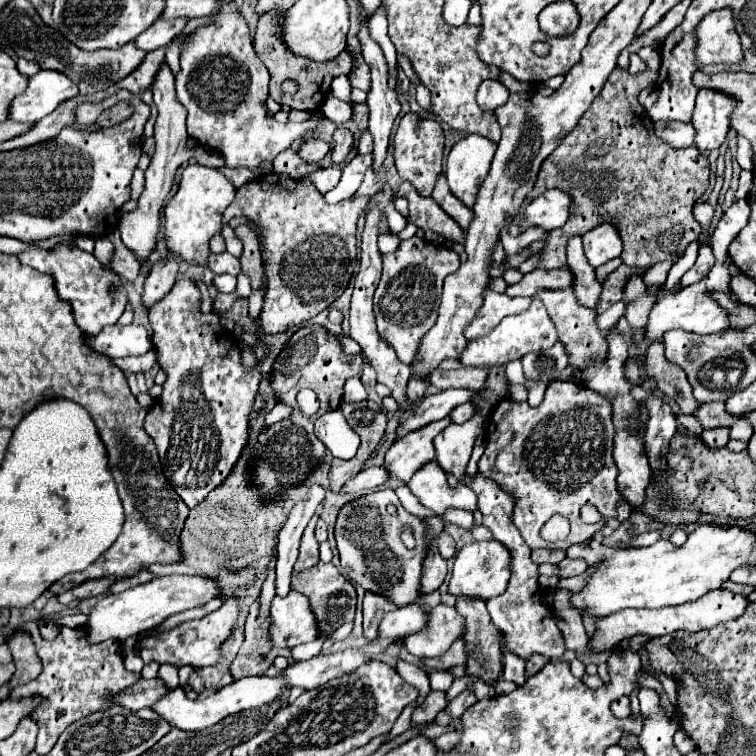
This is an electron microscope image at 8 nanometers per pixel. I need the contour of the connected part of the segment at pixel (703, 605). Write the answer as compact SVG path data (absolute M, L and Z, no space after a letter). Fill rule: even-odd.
M715 590L709 592L707 596L691 602L691 604L681 604L675 608L661 608L661 610L639 610L639 608L627 608L627 610L619 610L611 616L605 616L599 620L597 624L597 634L591 640L591 646L597 652L603 650L611 650L613 644L637 636L637 634L645 634L645 636L665 636L665 634L673 634L677 630L685 630L685 632L699 632L705 628L713 628L717 624L729 622L729 620L737 620L739 616L745 614L749 606L749 600L745 594L739 592L731 592L731 590Z

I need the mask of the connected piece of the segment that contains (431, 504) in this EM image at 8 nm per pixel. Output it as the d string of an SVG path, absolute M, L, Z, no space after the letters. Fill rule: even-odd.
M431 462L419 468L415 476L409 480L411 492L419 498L419 502L433 510L437 516L443 516L449 508L475 508L477 496L471 492L471 488L457 486L451 488L447 484L447 476L439 464Z

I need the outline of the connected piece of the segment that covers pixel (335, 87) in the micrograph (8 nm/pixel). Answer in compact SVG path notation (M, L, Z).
M341 75L335 78L331 83L330 89L333 96L353 104L350 101L352 87L350 85L348 76Z

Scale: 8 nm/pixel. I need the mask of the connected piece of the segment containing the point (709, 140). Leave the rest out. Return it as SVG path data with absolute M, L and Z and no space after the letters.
M713 88L699 90L695 112L691 118L691 124L697 130L695 144L699 150L721 148L721 144L727 140L727 132L731 126L729 118L737 106L739 102L725 92Z

